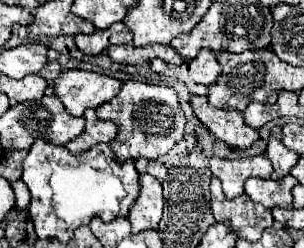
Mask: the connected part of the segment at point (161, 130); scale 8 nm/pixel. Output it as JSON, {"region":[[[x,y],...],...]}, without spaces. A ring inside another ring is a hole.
{"region":[[[127,81],[123,83],[121,93],[113,97],[113,101],[107,101],[97,109],[97,117],[103,121],[113,121],[117,125],[117,137],[109,143],[109,147],[113,149],[113,157],[121,163],[139,157],[155,161],[183,139],[185,115],[179,107],[175,89],[171,87]]]}

